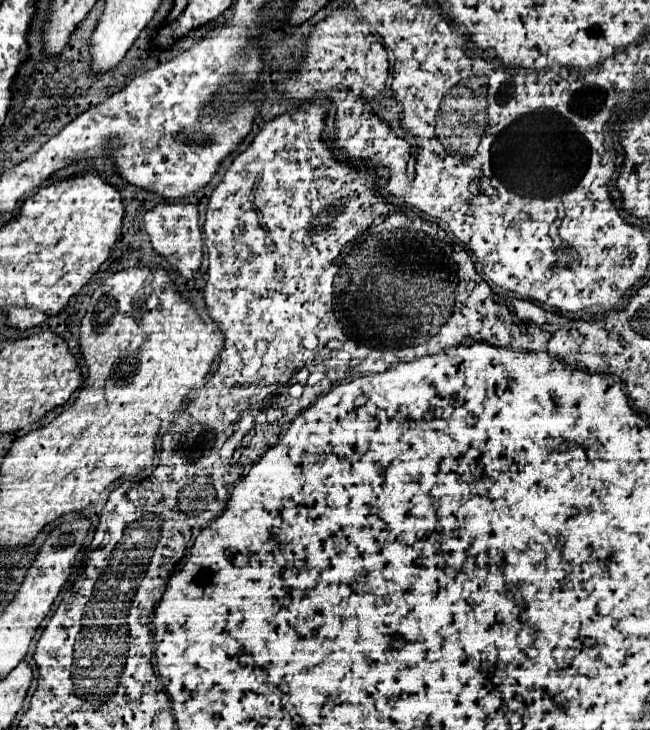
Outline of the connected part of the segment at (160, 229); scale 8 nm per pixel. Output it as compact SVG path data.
M159 203L155 209L145 213L145 229L151 237L151 245L157 255L165 257L171 269L179 271L185 279L193 279L203 261L203 237L199 229L199 213L195 205L171 205Z

